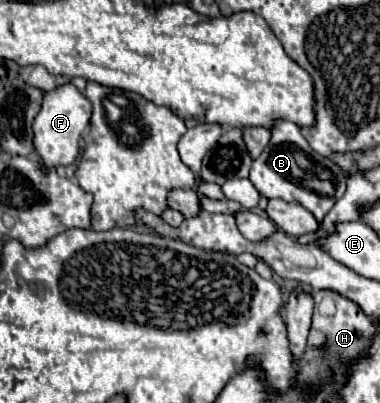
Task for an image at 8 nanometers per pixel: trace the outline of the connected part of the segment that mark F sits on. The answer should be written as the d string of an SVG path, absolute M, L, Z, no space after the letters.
M70 83L56 87L54 91L46 91L44 93L44 103L40 113L34 119L32 131L34 131L34 151L40 157L40 165L44 171L56 169L58 165L66 167L70 163L74 163L74 159L78 157L80 151L80 135L84 131L84 127L88 125L92 115L92 105L90 101Z

